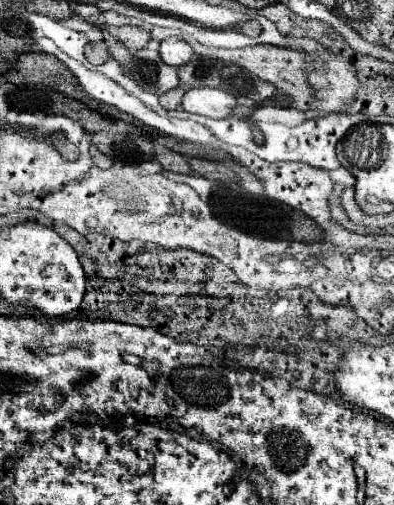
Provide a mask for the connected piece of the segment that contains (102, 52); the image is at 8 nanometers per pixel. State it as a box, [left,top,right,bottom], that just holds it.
[85,42,109,64]

